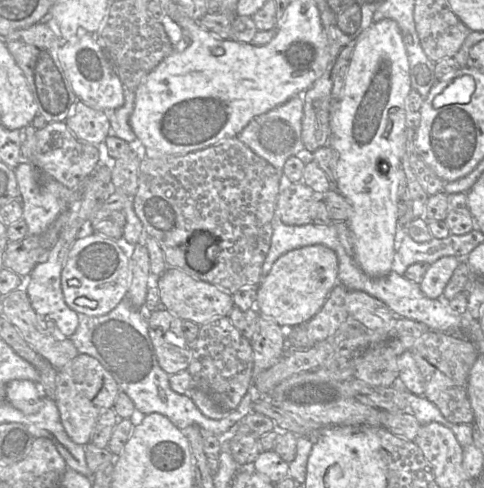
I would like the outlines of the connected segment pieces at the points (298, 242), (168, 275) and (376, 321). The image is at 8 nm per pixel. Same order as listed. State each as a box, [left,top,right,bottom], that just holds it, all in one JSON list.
[[261,216,344,280],[157,267,234,326],[345,290,399,330]]

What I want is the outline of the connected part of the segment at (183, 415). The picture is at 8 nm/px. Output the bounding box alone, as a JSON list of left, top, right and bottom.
[69,297,261,438]

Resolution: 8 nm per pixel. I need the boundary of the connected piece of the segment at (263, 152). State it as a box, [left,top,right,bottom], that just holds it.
[237,95,305,178]

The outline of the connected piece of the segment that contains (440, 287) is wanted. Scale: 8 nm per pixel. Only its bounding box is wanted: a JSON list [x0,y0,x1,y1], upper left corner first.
[419,256,465,299]

